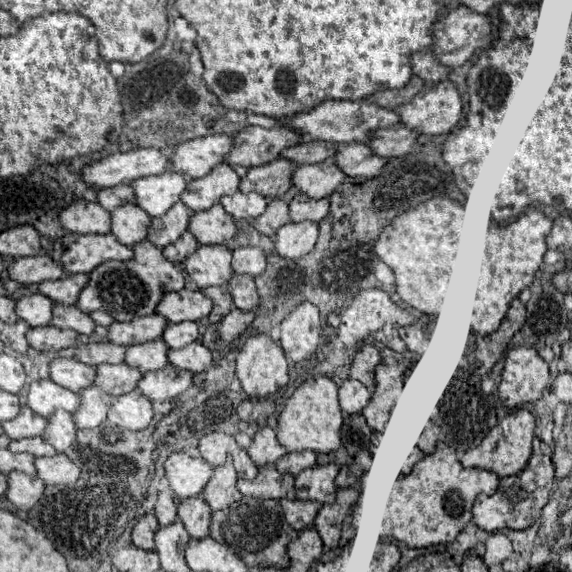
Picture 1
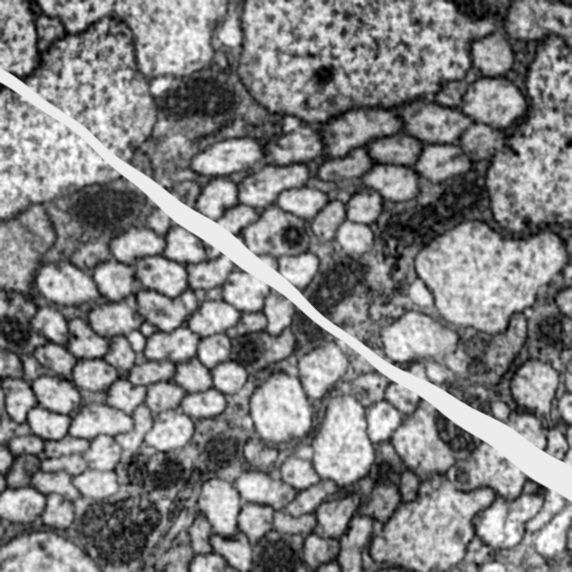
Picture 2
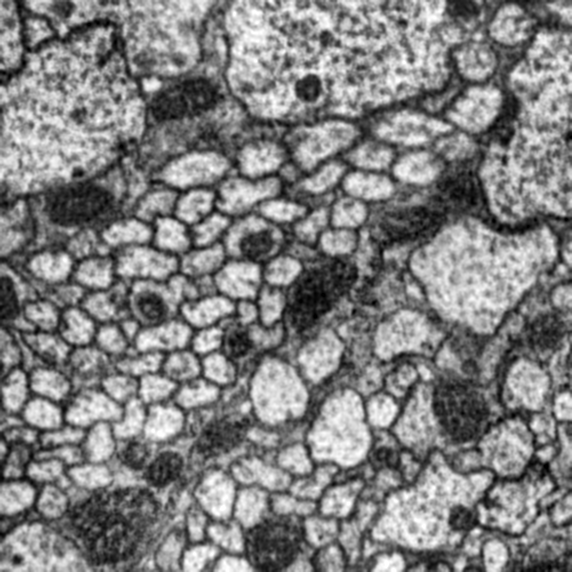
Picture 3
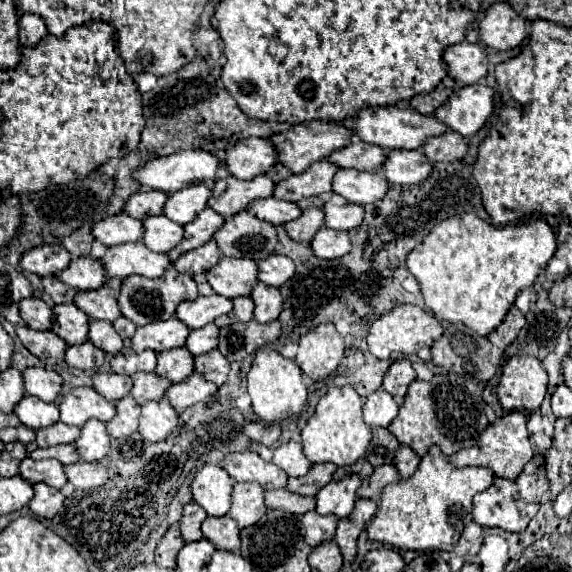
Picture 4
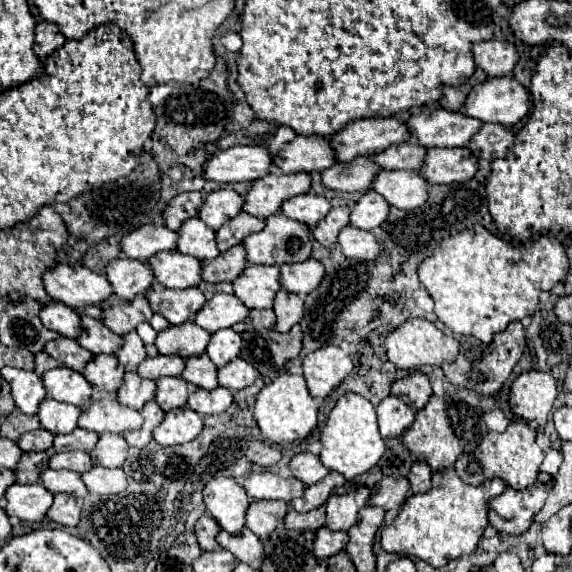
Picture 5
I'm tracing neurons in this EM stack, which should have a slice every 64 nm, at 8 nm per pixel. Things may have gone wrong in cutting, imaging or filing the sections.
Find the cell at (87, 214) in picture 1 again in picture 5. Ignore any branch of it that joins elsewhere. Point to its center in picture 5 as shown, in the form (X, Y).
(143, 243)

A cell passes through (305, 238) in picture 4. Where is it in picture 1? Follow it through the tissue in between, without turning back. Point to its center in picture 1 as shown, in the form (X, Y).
(277, 214)

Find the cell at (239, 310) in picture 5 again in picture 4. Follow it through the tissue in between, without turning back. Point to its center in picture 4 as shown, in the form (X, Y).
(204, 310)

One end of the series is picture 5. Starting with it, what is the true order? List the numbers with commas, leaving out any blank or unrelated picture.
5, 2, 3, 4, 1

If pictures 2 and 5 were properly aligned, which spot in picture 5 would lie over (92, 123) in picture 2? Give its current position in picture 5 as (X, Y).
(89, 127)

